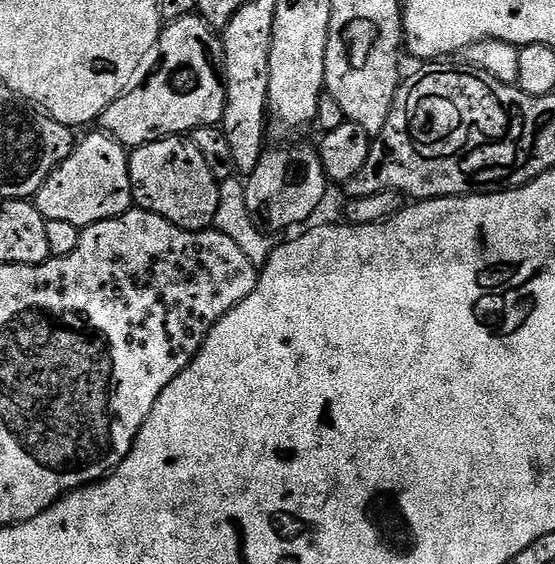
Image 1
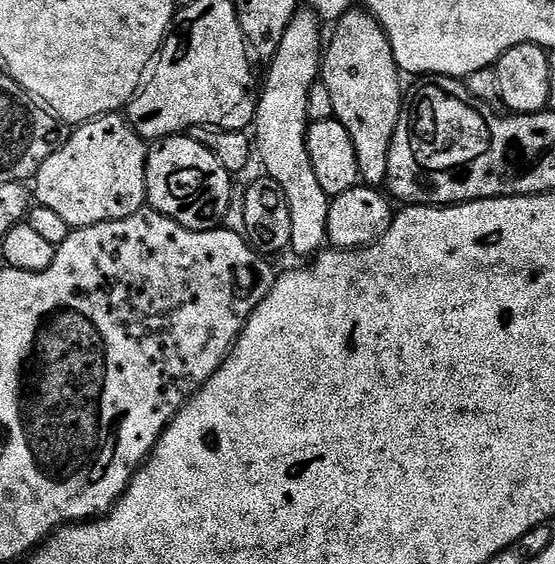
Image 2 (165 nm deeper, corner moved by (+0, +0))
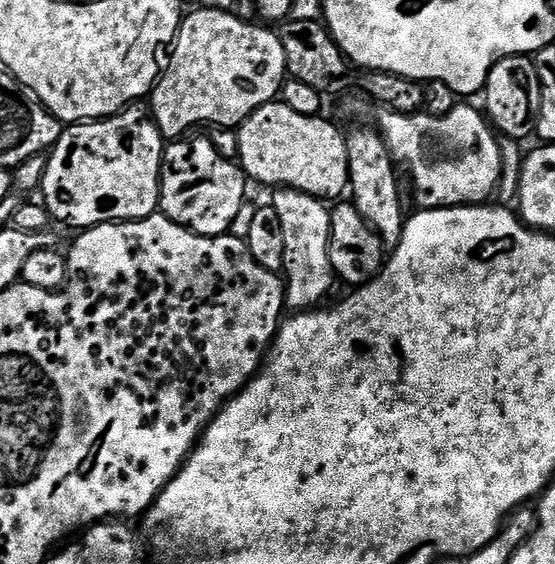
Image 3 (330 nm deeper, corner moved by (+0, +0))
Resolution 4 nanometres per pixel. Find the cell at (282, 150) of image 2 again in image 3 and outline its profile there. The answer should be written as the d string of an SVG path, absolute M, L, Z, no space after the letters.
M277 187L270 206L278 210L282 221L282 238L286 242L283 283L286 285L286 304L292 310L312 310L334 285L330 266L330 226L332 214L329 205L315 196L293 188Z

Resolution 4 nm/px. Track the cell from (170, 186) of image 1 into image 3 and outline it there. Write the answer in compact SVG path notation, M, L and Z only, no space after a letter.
M180 138L164 150L164 165L160 171L159 211L200 236L222 236L241 210L249 195L249 181L239 163L224 160L214 150L211 139Z

